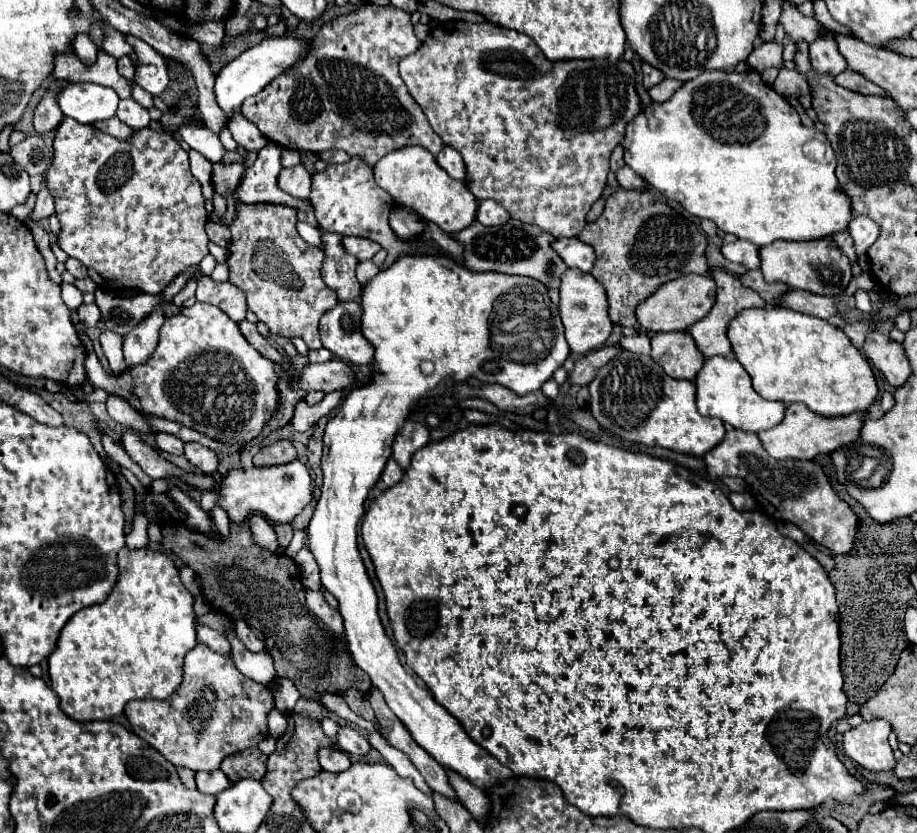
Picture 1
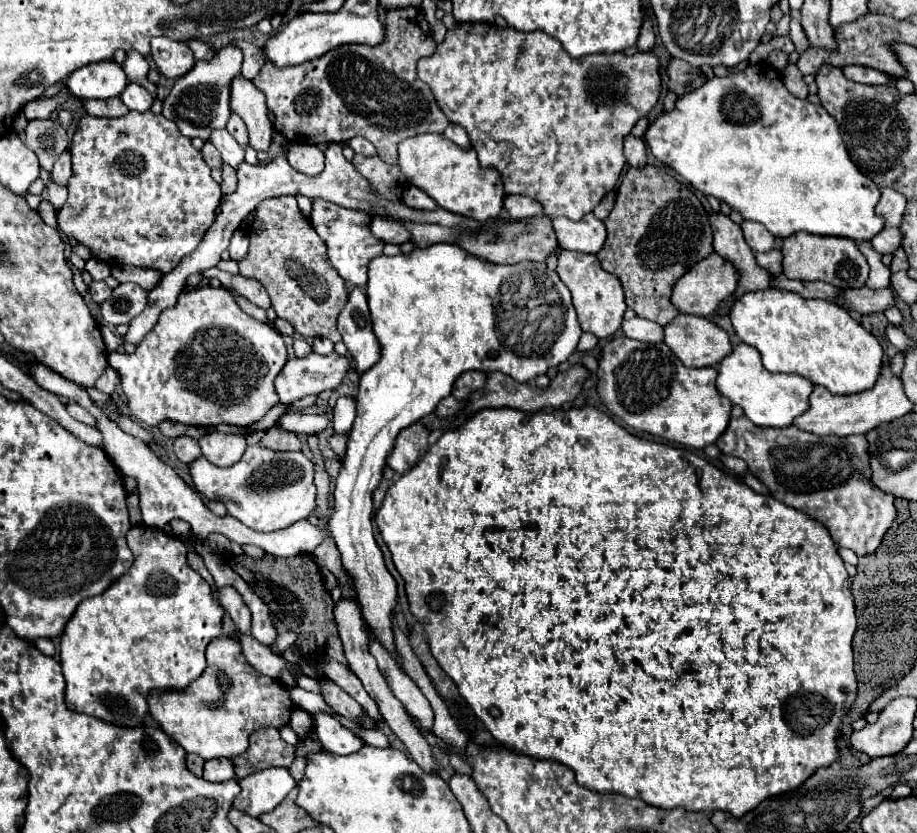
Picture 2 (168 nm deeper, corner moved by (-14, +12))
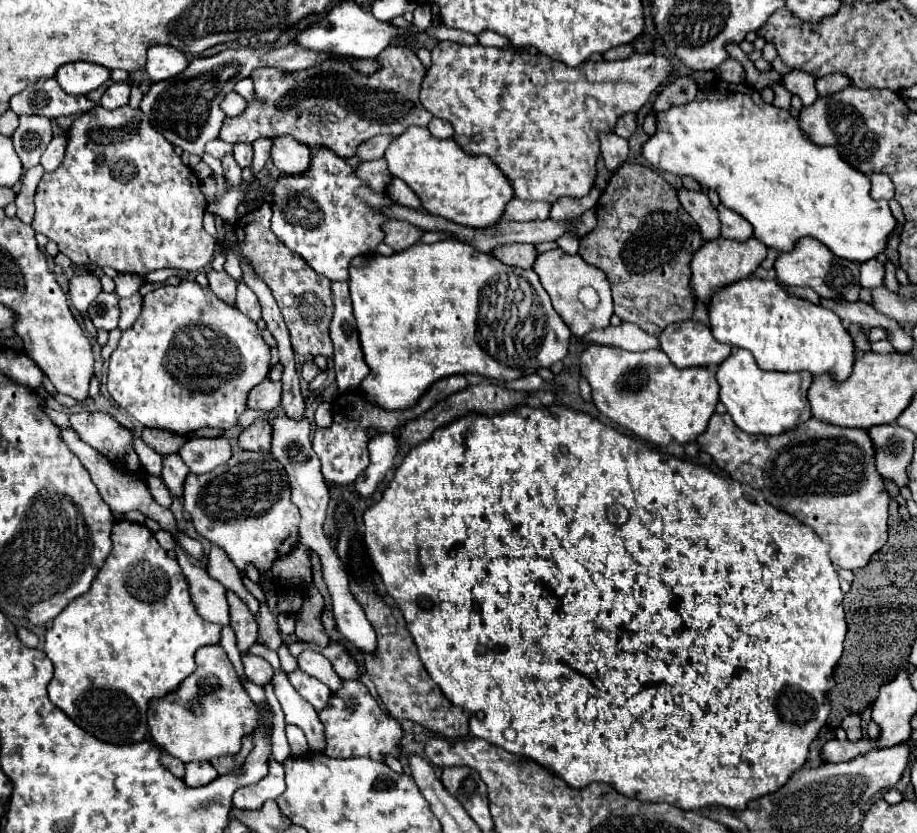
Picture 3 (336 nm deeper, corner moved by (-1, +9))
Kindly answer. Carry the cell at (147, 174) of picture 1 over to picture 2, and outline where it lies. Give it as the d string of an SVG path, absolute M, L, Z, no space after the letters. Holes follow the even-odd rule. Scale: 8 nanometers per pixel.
M129 111L123 117L115 117L115 119L107 119L107 117L93 117L93 115L85 115L81 117L77 131L73 135L71 141L71 155L73 155L73 175L69 177L67 189L69 189L69 197L65 201L65 205L57 211L57 231L63 235L71 235L77 239L77 243L85 245L91 249L93 257L99 261L105 261L109 265L135 265L135 267L149 267L149 269L157 269L161 273L169 273L171 269L175 269L179 265L179 261L189 255L191 251L197 249L197 245L201 243L203 235L207 233L207 229L211 227L211 223L215 221L215 209L221 201L221 189L219 183L213 181L211 177L211 169L207 167L207 163L203 161L201 153L191 145L189 137L183 137L179 131L175 131L175 123L171 123L169 119L165 119L163 115L155 115L151 111L147 113L135 113Z

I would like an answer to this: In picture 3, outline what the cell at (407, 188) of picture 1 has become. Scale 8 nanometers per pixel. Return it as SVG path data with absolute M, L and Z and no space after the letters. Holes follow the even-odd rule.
M410 126L386 150L384 160L392 176L404 180L430 214L438 214L456 224L486 228L502 218L506 202L514 196L512 186L486 156L466 154L452 138L438 140L428 128Z

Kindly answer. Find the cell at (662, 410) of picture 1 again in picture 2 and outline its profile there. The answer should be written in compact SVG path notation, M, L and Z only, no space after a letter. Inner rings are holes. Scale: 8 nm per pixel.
M615 335L601 351L597 371L597 393L603 399L605 407L613 415L617 415L625 425L637 431L651 433L655 437L663 437L671 443L701 449L715 443L721 437L723 429L727 427L727 421L731 419L731 401L717 391L715 379L717 379L715 367L689 369L675 357L675 353L665 343L651 345L629 339L625 335Z

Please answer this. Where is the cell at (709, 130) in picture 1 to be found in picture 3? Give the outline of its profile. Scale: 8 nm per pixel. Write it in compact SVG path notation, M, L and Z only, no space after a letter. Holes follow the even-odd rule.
M720 82L716 84L708 84L706 88L700 88L698 90L698 96L692 100L692 102L686 102L686 104L680 104L680 106L672 106L664 112L658 112L656 114L656 132L648 138L648 142L642 146L642 156L646 158L646 162L654 168L654 170L664 170L664 172L670 172L674 176L690 176L694 178L702 188L706 190L716 190L718 196L720 196L720 202L738 212L740 216L744 216L752 226L754 226L754 236L766 244L768 248L774 248L778 252L788 252L794 248L794 242L802 236L812 236L816 240L820 240L824 246L828 246L838 258L846 258L846 260L852 260L852 262L866 262L870 258L876 258L876 254L880 254L884 248L886 248L886 240L888 240L888 234L894 230L896 226L896 220L888 208L888 202L886 200L872 200L870 198L870 180L866 174L854 170L850 164L846 164L838 150L834 146L816 146L812 140L804 138L800 128L798 128L798 120L792 118L792 114L784 108L776 108L774 104L766 104L760 96L758 90L754 90L752 86L744 84L744 92L740 92L738 88L734 86L722 86Z

